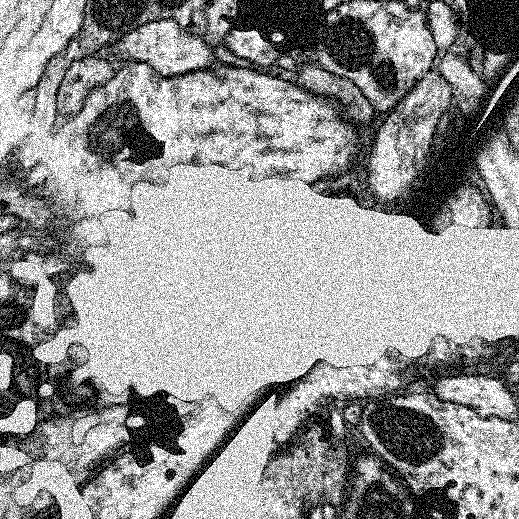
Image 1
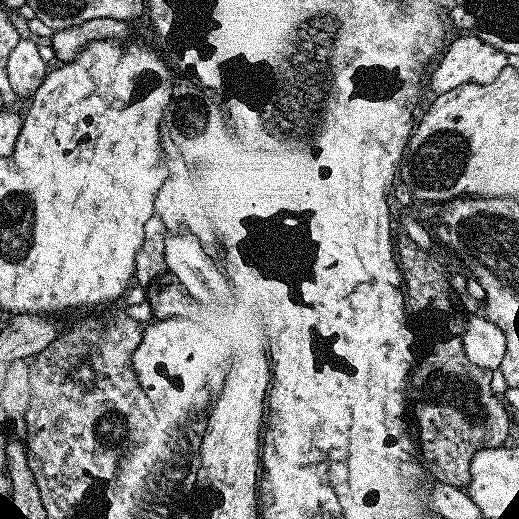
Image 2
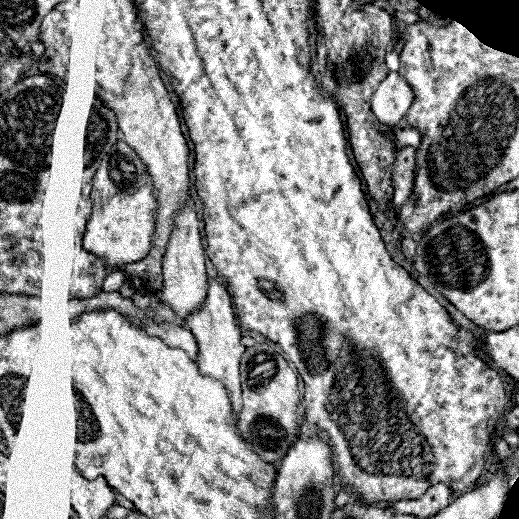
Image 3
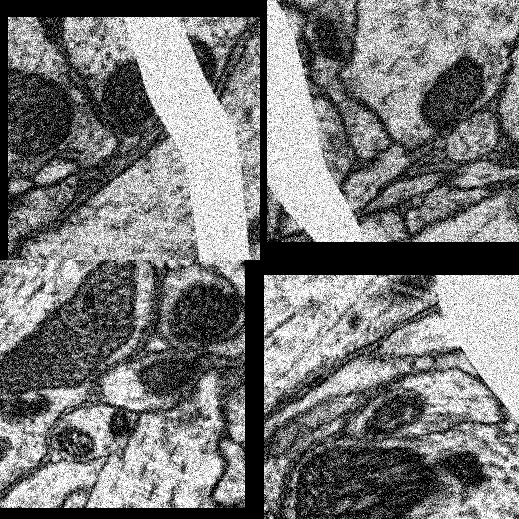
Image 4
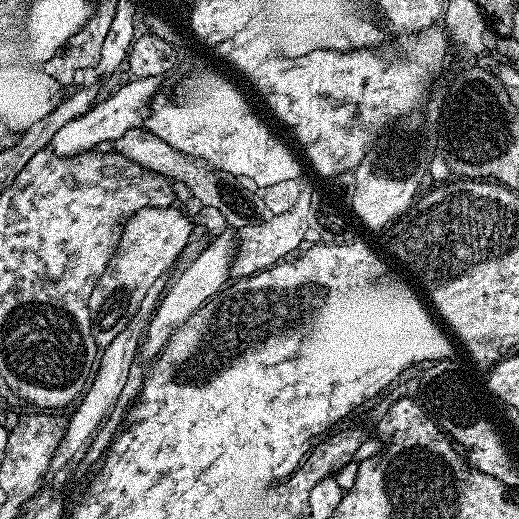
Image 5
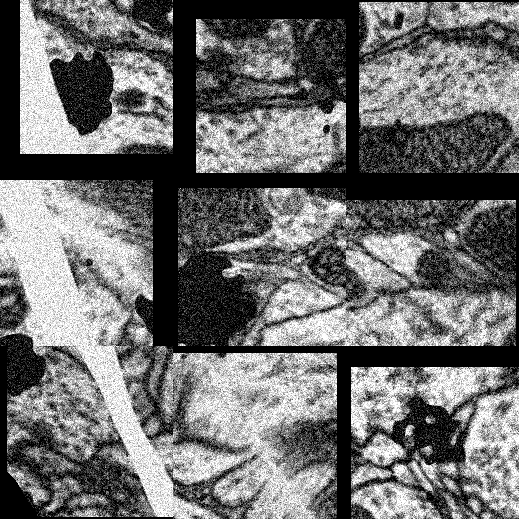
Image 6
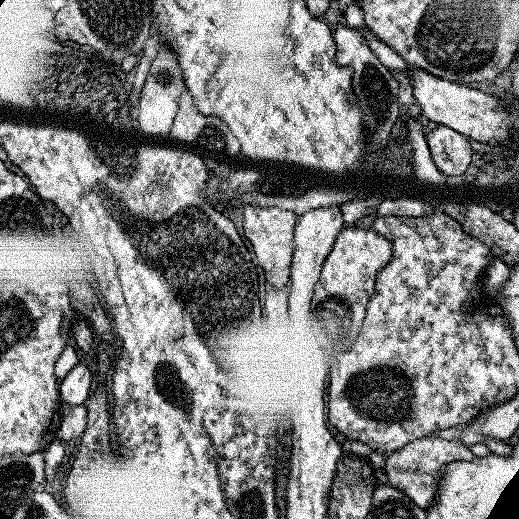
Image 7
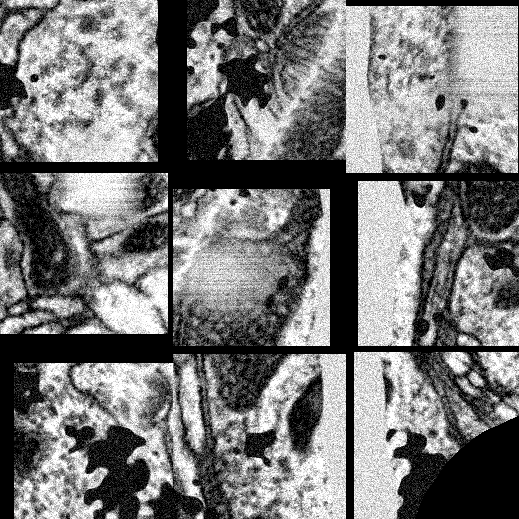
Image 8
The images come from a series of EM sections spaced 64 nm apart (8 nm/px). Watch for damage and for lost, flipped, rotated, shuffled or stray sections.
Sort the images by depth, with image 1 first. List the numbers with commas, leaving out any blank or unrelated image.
1, 2, 3, 4, 5, 6, 7, 8

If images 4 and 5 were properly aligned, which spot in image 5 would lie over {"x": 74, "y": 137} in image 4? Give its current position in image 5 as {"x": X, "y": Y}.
{"x": 410, "y": 439}

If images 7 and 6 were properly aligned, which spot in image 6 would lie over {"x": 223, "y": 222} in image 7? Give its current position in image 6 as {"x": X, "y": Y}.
{"x": 239, "y": 244}

